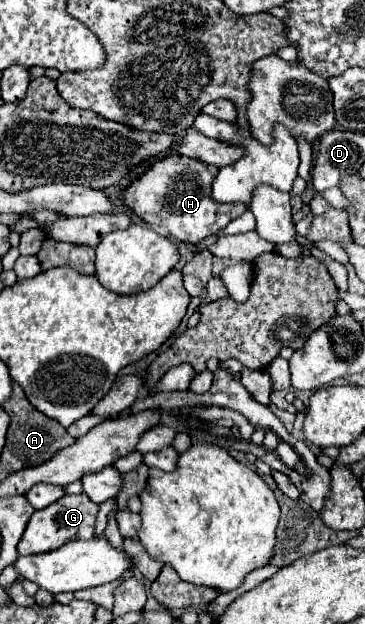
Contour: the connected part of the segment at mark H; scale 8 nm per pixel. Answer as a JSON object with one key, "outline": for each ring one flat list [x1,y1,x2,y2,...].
{"outline":[[170,154,166,158,156,160,140,178,136,178,120,194,120,200,144,222,164,230,174,240,198,244,204,238,218,234,234,218,238,218,247,210,242,203,212,202,212,180,216,174,216,166,180,154]]}

